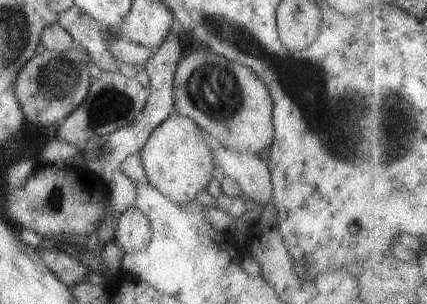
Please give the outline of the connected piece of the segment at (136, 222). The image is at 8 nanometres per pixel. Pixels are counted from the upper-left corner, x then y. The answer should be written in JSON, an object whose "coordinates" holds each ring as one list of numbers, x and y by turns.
{"coordinates":[[133,205,118,214,113,231,114,244,124,254,134,254,147,246,150,239,150,226]]}

